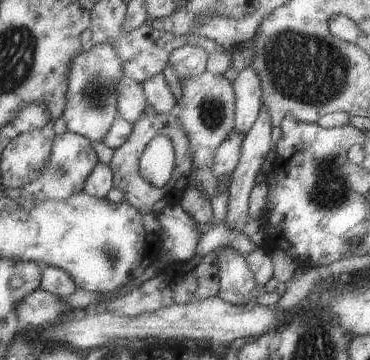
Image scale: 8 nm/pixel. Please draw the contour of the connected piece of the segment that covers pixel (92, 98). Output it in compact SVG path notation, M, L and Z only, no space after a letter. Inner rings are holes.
M110 41L92 44L80 51L71 62L67 106L63 112L67 130L88 137L92 142L102 141L119 115L117 87L124 76L126 74L122 59Z

